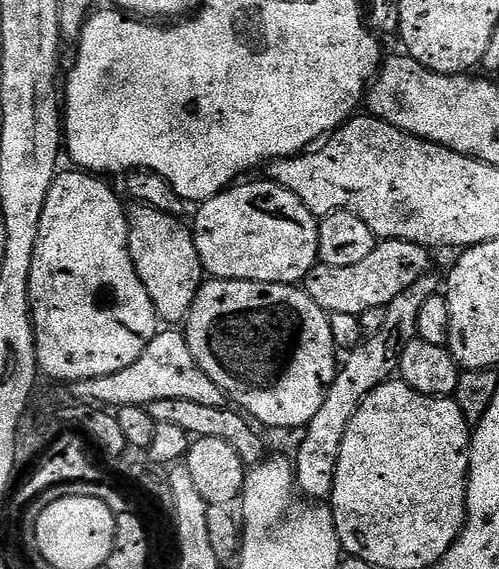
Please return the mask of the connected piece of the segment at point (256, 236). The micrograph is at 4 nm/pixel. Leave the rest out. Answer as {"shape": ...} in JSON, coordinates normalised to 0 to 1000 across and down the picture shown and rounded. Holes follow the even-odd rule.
{"shape":[[[455,336],[451,339],[439,339],[437,344],[429,346],[427,351],[411,355],[403,362],[405,367],[397,374],[397,383],[391,385],[389,395],[385,394],[385,408],[389,411],[389,427],[401,427],[401,434],[393,434],[393,441],[401,448],[405,457],[407,475],[423,489],[435,490],[439,494],[503,494],[503,490],[541,490],[541,501],[545,501],[545,490],[549,490],[549,473],[577,473],[577,469],[609,469],[609,395],[625,392],[633,387],[627,374],[619,374],[609,364],[603,351],[597,346],[591,346],[585,339],[577,336],[565,336],[565,341],[541,339],[533,346],[535,360],[523,367],[517,362],[517,353],[509,346],[475,346],[469,341],[469,336]],[[429,406],[433,413],[429,417],[441,417],[441,434],[421,434],[421,424],[413,424],[417,409]]]}

